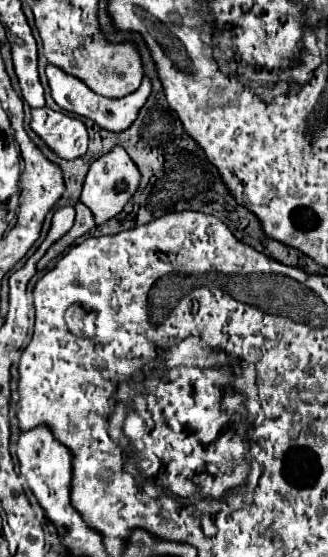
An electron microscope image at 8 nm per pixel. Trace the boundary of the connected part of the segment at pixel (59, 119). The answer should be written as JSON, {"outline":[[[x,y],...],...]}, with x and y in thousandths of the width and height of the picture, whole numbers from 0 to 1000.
{"outline":[[[143,190],[95,197],[95,230],[168,269],[186,284],[229,287],[265,273],[271,237],[253,215]]]}

